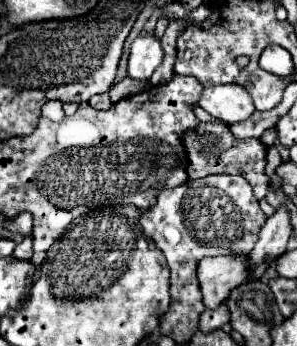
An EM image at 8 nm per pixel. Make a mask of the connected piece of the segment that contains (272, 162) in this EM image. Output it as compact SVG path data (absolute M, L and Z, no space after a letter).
M271 146L267 151L267 165L265 173L271 177L275 172L275 169L281 164L281 156L278 149L275 146Z

